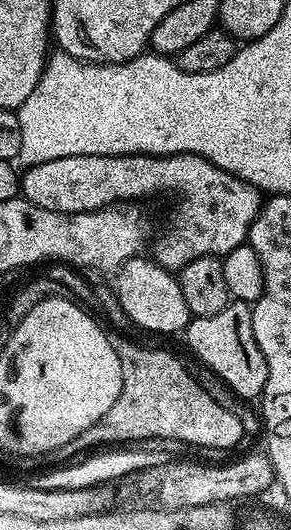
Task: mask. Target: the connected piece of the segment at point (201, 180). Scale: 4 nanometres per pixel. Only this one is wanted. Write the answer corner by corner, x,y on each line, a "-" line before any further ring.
197,154
63,156
59,160
47,160
38,166
28,167
21,174
20,197
39,208
47,208
60,214
82,214
92,210
102,210
104,206
133,204
141,200
137,198
149,198
152,194
177,194
178,200
181,201
169,231
159,235
158,238
156,235
151,242
153,261
158,262
164,270
174,272
179,272
199,256
212,258
224,256
235,248
246,245
251,224
263,205
262,191

